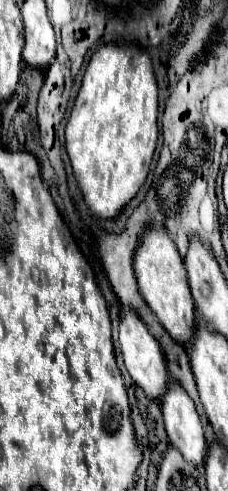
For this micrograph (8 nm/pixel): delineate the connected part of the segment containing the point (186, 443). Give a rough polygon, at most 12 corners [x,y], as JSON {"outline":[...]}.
{"outline":[[170,383],[160,405],[170,445],[202,467],[208,443],[194,401]]}

